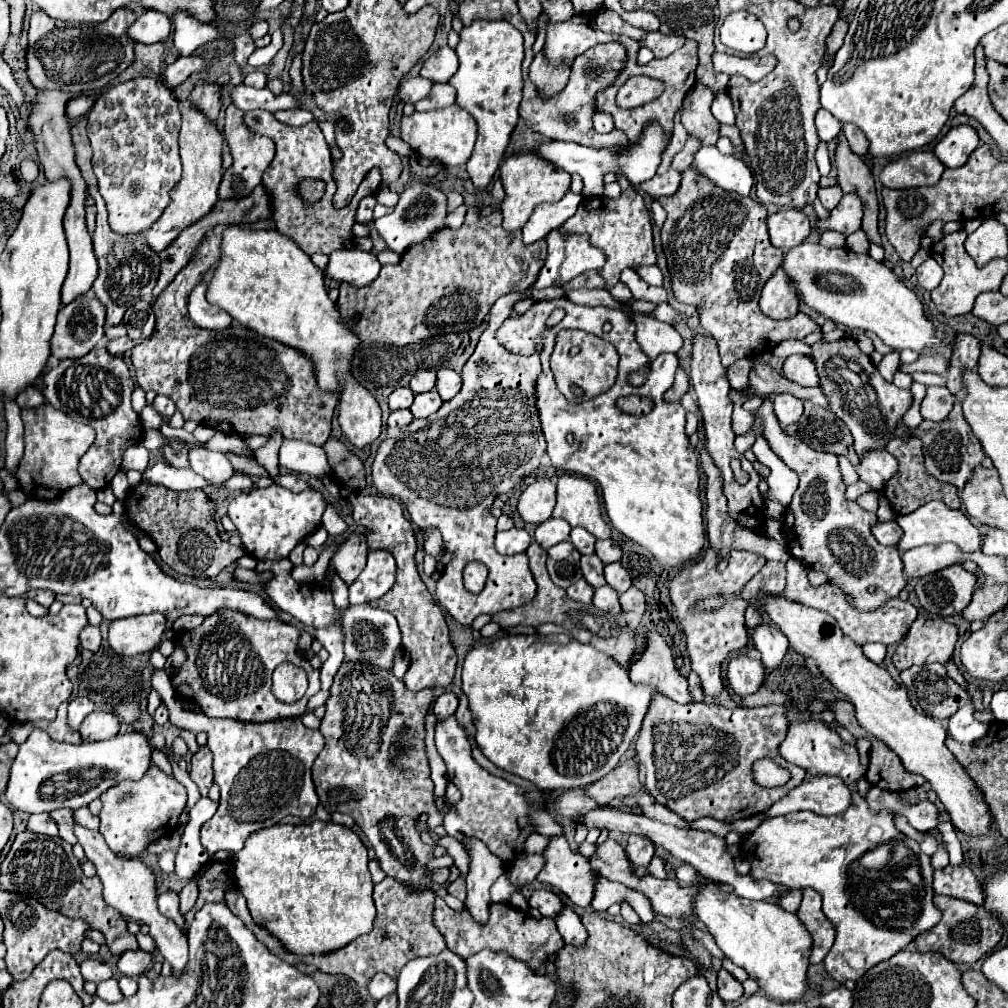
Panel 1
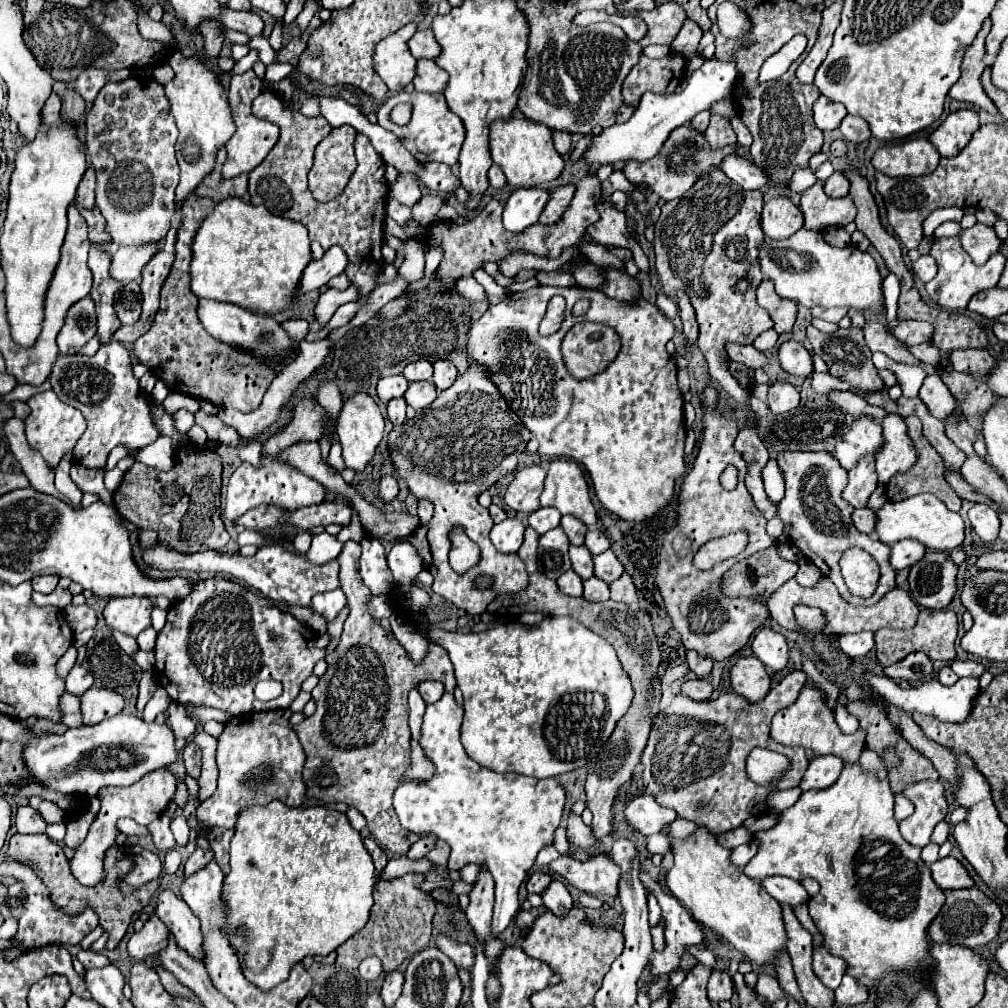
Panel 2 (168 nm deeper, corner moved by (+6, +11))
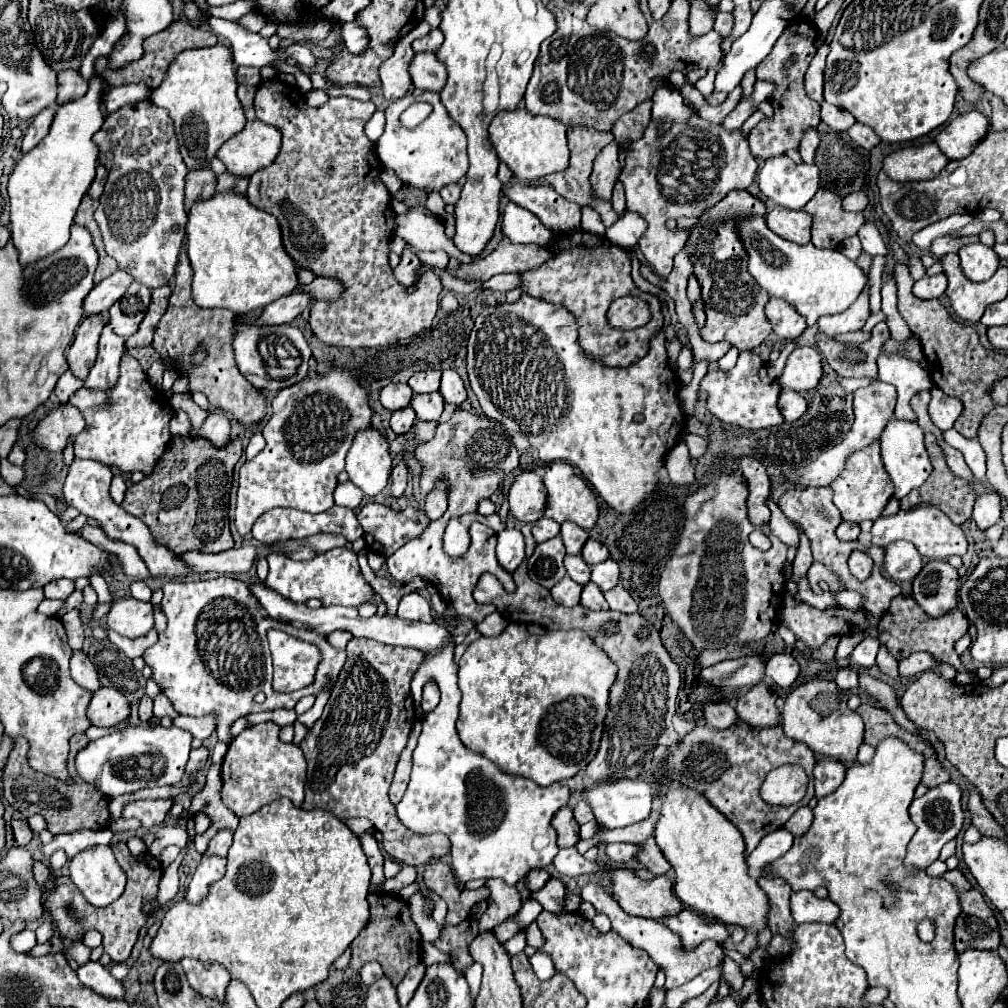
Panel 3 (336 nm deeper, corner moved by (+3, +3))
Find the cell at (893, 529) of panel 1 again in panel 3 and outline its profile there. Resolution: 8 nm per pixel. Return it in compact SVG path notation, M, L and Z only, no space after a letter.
M842 521L838 527L836 527L836 537L840 541L856 541L860 535L860 527L858 523L850 523L850 521Z

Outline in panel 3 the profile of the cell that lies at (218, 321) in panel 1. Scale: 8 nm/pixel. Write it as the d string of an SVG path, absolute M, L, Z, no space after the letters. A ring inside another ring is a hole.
M236 325L236 335L234 335L234 343L232 343L232 345L234 345L234 355L236 355L236 361L238 361L238 369L240 369L240 373L242 373L254 387L258 387L258 389L268 389L268 391L280 391L280 389L284 389L284 387L296 385L298 381L302 381L302 379L306 377L306 373L308 373L308 361L310 361L310 355L312 355L312 353L310 353L310 347L308 347L304 335L302 335L302 337L294 337L294 335L296 335L294 331L298 331L298 329L292 327L292 325L278 325L278 327ZM280 335L286 335L286 337L292 341L292 345L294 345L294 347L300 351L300 355L302 355L302 365L298 367L296 375L292 375L292 377L288 377L288 379L272 379L272 377L266 373L266 361L264 361L260 349L258 349L258 345L260 345L262 339L266 339L266 337L280 337Z

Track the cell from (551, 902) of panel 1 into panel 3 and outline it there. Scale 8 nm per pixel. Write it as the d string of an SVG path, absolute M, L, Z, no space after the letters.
M532 869L532 871L528 871L528 875L524 877L526 887L528 887L528 891L530 891L530 893L534 893L534 891L542 889L542 887L546 885L546 881L548 881L548 879L550 879L550 873L548 873L546 869Z

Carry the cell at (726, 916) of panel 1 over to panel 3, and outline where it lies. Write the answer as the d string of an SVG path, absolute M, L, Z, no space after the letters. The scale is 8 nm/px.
M660 783L658 799L662 799L662 805L654 839L676 871L674 893L682 905L726 925L762 931L768 925L768 897L748 875L742 833L704 795L682 783Z

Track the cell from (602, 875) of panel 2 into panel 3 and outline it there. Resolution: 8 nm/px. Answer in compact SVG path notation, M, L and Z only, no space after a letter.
M622 869L612 871L610 877L614 879L612 895L628 915L662 919L682 911L682 903L672 893L672 879L666 875L644 881L632 875L630 869Z

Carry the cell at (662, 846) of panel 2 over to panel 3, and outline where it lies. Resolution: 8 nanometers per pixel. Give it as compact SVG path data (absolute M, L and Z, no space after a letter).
M610 843L606 845L606 857L616 863L626 863L636 855L636 845L630 843Z

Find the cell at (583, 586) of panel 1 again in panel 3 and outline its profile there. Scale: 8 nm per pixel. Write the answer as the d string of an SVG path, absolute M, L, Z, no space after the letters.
M568 575L556 583L552 589L550 589L552 597L556 599L556 603L560 605L566 605L566 607L574 607L580 603L580 593L582 593L582 587L578 583L574 583Z

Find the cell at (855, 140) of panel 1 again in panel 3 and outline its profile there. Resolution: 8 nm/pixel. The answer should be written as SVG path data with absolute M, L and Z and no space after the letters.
M854 123L850 127L848 135L856 141L856 145L860 145L864 149L872 149L872 147L876 147L880 143L880 137L868 125L864 125L864 123Z

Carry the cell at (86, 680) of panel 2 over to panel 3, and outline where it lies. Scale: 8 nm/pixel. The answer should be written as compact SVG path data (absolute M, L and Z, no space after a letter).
M74 651L72 659L70 659L70 671L72 671L72 679L78 685L86 687L88 691L96 691L100 687L96 667L92 665L92 661L82 651Z

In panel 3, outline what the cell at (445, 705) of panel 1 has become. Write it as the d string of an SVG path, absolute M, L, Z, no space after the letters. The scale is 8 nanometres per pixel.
M426 683L424 685L424 693L422 693L422 707L424 711L432 711L432 707L436 707L440 701L440 691L436 687L436 683Z

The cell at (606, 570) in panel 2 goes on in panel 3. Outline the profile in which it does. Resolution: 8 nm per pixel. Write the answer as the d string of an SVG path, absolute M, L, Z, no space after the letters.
M606 559L602 561L600 565L594 565L592 567L592 581L600 587L600 591L608 591L612 587L616 587L618 583L618 577L620 577L620 569L618 569L618 563L612 561L612 559Z

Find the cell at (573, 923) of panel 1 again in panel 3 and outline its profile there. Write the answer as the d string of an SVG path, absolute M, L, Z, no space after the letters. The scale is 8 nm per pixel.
M552 877L540 891L532 893L532 899L536 899L546 911L558 913L564 907L564 895L566 895L566 889L564 889L562 881Z

